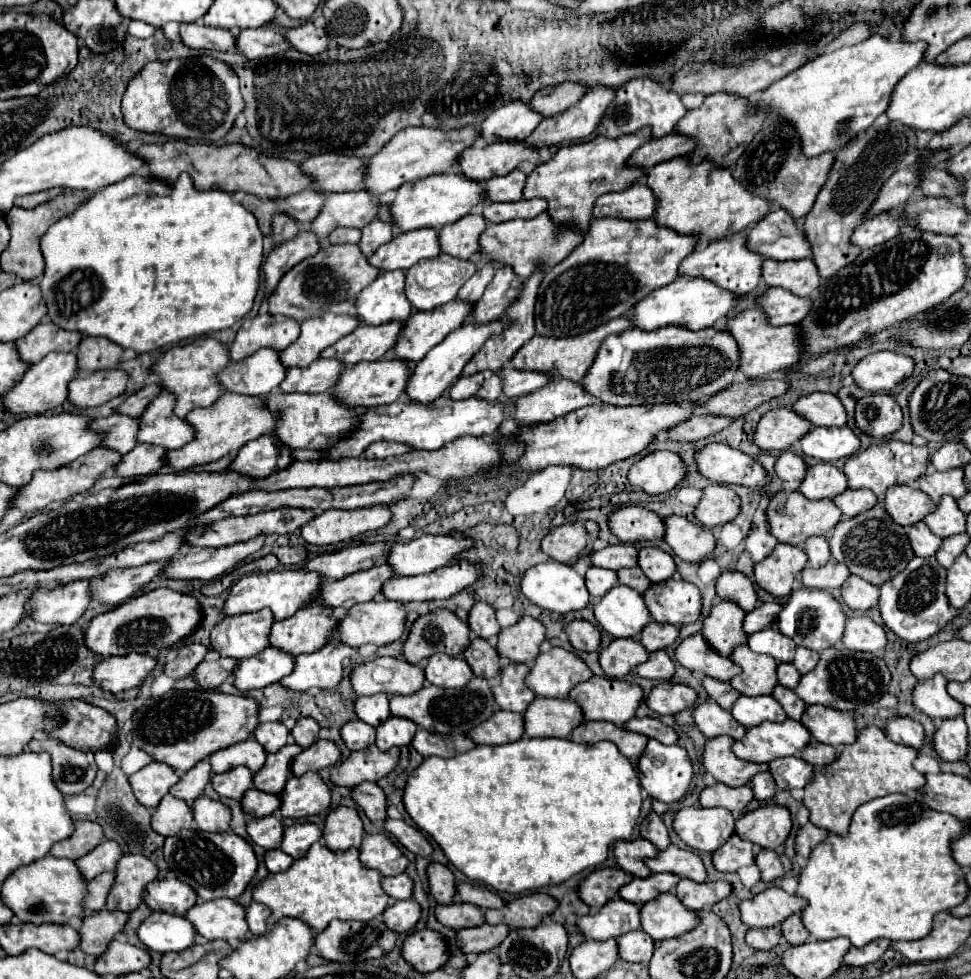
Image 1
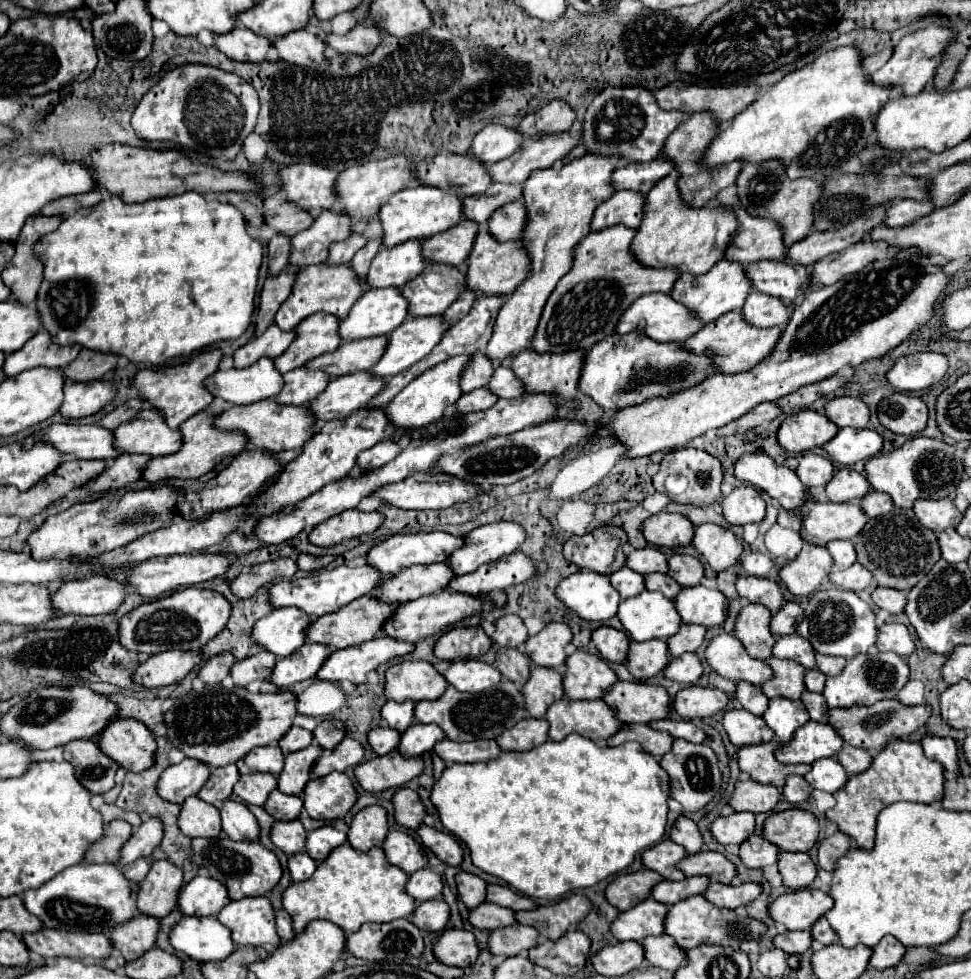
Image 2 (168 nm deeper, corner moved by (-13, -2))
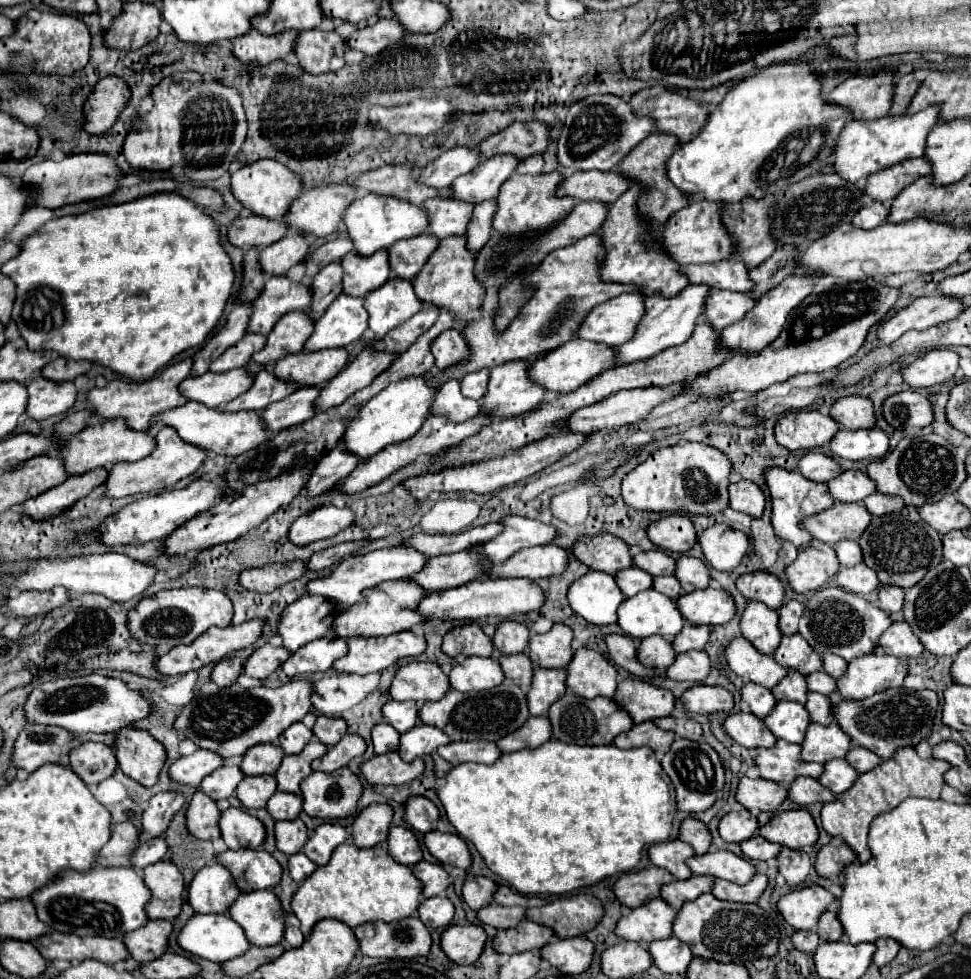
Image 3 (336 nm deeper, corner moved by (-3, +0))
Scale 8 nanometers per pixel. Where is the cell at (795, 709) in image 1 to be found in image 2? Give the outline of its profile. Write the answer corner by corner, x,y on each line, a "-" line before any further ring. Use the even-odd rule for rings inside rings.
805,692
801,696
805,708
809,710
809,716
813,722
819,722
819,724
827,724
829,720
829,708
827,708
827,702
823,698
823,694
815,694
815,692

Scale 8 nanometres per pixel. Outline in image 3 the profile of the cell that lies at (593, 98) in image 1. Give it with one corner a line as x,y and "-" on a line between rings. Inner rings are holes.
499,154
487,158
479,168
471,170
453,182
453,198
479,204
483,200
495,200
501,184
517,170
521,160
511,154

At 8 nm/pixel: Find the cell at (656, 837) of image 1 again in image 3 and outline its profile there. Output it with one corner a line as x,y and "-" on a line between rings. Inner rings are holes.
685,818
681,822
677,838
691,844
691,848
695,848
695,854
705,854
711,848
711,836
707,832
707,826
695,818

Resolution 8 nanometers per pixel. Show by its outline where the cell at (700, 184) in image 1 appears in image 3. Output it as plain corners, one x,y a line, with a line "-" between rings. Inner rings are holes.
629,188
615,204
609,206
609,216
601,228
607,248
601,278
607,282
637,284
641,286
641,294
661,292
663,296
675,296
689,284
689,280
687,276
683,276
683,272
679,272
681,264
675,262
673,256
669,256
659,236
653,236
655,226
639,224
639,216
635,216
635,196
639,196
639,188

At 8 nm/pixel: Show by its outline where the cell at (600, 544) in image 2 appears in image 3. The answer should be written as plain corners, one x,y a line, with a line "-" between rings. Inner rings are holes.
607,532
597,536
581,536
573,544
571,552
579,562
587,564
587,568
601,570
607,574
615,574
617,570
631,566
627,544

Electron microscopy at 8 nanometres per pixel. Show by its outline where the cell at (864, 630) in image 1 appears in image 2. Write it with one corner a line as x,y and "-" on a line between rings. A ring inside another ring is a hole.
883,624
881,634
877,638
879,652
895,652
903,658
915,652
915,642
905,624

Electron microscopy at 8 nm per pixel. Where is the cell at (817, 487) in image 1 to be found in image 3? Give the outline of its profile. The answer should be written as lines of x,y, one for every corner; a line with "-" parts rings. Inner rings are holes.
847,470
827,482
835,502
861,502
875,492
875,484
859,470

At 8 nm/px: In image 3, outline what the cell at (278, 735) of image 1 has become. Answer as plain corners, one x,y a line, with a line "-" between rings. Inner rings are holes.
295,722
283,732
283,736
279,738
279,746
283,748
285,754
299,754
311,738
313,738
313,732
305,728
301,722

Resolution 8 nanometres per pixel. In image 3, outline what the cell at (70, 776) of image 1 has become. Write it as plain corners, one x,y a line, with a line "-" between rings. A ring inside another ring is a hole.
85,742
71,750
69,766
87,786
93,786
113,774
117,760
115,760
115,752
111,746

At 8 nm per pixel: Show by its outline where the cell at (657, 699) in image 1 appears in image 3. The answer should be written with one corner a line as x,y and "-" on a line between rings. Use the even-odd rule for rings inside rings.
697,684
681,694
681,702
687,712
695,714
713,714
713,712
729,712
733,708
733,696
725,688

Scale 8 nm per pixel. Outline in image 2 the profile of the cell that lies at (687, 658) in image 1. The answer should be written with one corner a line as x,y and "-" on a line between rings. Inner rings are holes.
719,634
713,638
705,650
705,658
717,674
735,682
745,680
759,686
773,678
771,666
763,660
751,658
745,646
741,646
741,640
737,640
733,634

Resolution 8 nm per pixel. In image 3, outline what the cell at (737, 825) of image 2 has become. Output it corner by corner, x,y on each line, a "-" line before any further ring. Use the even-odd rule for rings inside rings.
733,810
719,822
719,836
725,842
743,842
757,832
757,818
749,810

